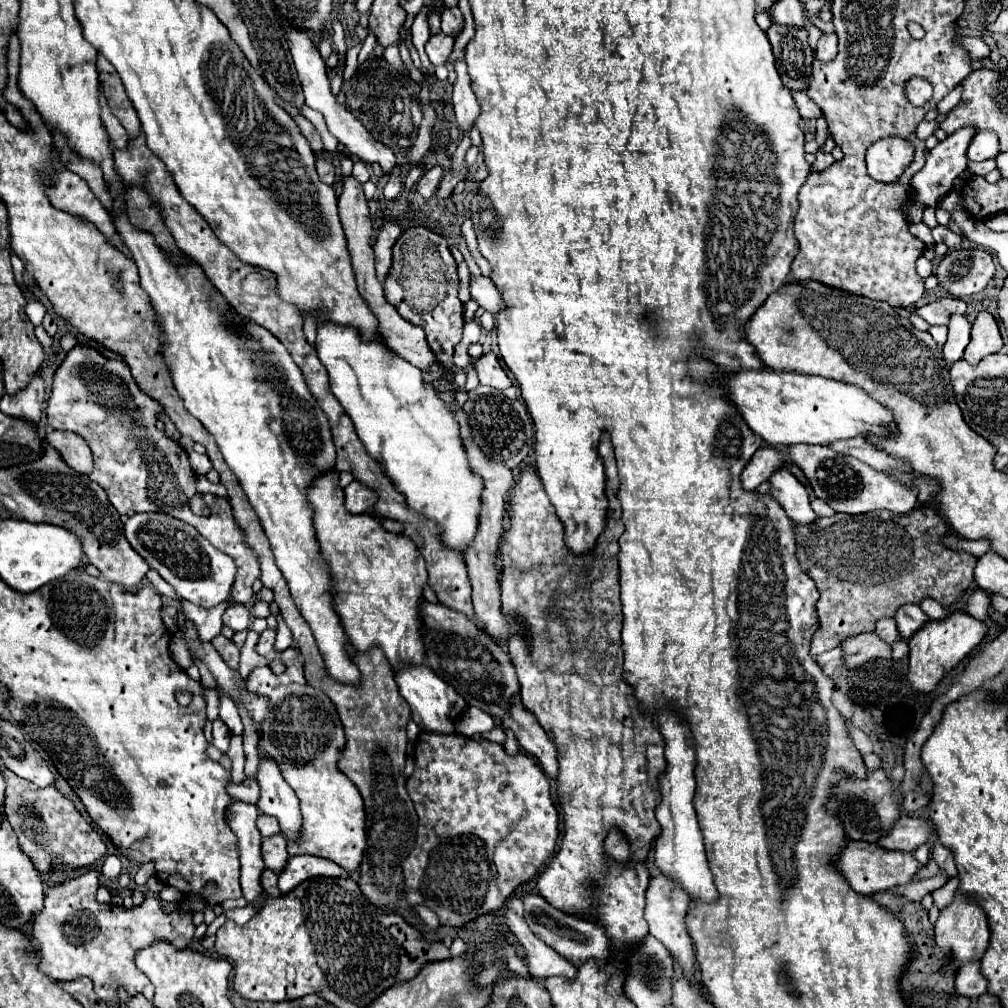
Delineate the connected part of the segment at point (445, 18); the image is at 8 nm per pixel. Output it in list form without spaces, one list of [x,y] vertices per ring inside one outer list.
[[[457,7],[447,9],[441,13],[441,31],[453,39],[457,39],[459,31],[463,29],[463,15]]]

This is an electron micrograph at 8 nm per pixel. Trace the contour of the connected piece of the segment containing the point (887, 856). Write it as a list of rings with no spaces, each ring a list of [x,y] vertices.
[[[851,839],[845,843],[843,851],[837,855],[837,861],[835,861],[835,869],[847,879],[851,889],[861,895],[871,895],[877,891],[887,891],[891,887],[907,885],[919,867],[921,867],[921,863],[915,861],[911,853],[885,851],[875,843],[851,841]]]

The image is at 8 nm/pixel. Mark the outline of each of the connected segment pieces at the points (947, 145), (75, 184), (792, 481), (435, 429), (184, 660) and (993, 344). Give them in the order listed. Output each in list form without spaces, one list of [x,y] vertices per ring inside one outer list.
[[[961,129],[941,141],[929,151],[925,167],[911,177],[911,187],[919,191],[921,205],[933,207],[941,195],[947,195],[953,187],[953,181],[967,169],[967,147],[975,131]]]
[[[69,169],[57,171],[57,187],[49,191],[49,199],[53,199],[55,207],[89,219],[107,239],[115,237],[115,227],[107,209],[99,203],[85,179],[81,179],[77,173]]]
[[[779,467],[771,477],[769,477],[771,489],[769,495],[785,509],[787,517],[795,523],[813,523],[815,521],[815,511],[809,505],[809,493],[797,477],[785,469]]]
[[[333,321],[317,323],[315,349],[325,365],[331,391],[351,417],[367,453],[377,459],[383,473],[405,497],[409,509],[425,519],[433,519],[441,531],[441,543],[463,555],[477,531],[481,515],[481,475],[469,465],[469,455],[461,439],[457,411],[465,393],[457,393],[453,405],[445,403],[433,385],[423,379],[423,371],[393,351],[383,339],[363,339],[355,327],[339,327]]]
[[[173,641],[173,643],[171,643],[171,655],[173,655],[173,659],[175,659],[183,669],[187,669],[187,667],[191,665],[191,657],[189,657],[189,653],[187,653],[185,643]]]
[[[981,311],[975,317],[975,321],[973,321],[973,327],[971,327],[971,343],[965,349],[965,359],[971,365],[975,365],[985,355],[999,353],[1001,347],[1003,347],[1003,337],[999,333],[997,319],[991,313]]]

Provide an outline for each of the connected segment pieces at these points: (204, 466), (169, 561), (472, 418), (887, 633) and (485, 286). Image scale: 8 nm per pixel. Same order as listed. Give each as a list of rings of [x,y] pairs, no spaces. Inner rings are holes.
[[[190,451],[188,452],[188,457],[190,465],[197,475],[206,475],[207,471],[213,469],[213,465],[211,465],[207,455],[199,455],[195,451]]]
[[[135,513],[125,523],[125,537],[131,547],[153,569],[157,569],[169,585],[173,585],[181,599],[187,599],[203,609],[211,609],[229,599],[237,567],[229,555],[217,551],[207,539],[203,539],[203,535],[199,535],[195,527],[163,513]]]
[[[479,385],[473,391],[467,391],[467,401],[463,405],[463,411],[467,413],[467,419],[469,419],[471,437],[485,453],[485,457],[489,461],[505,463],[509,469],[519,469],[521,463],[529,457],[535,441],[533,419],[527,407],[521,401],[507,399],[501,391],[493,387]]]
[[[881,619],[881,621],[877,623],[875,633],[877,633],[885,643],[895,643],[897,639],[901,639],[899,633],[897,633],[897,627],[895,627],[895,623],[893,623],[893,619]]]
[[[471,277],[471,299],[475,299],[479,307],[493,313],[495,317],[505,309],[503,295],[489,277]]]

